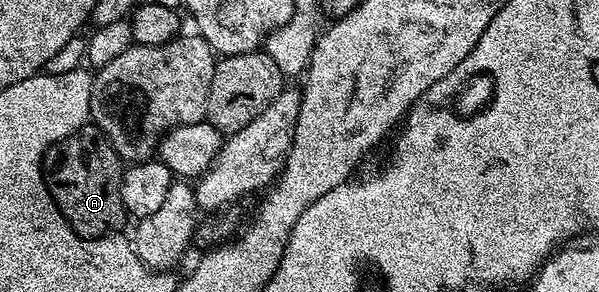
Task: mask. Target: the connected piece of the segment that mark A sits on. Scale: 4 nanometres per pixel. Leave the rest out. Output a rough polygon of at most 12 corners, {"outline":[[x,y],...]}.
{"outline":[[85,126],[48,149],[48,192],[80,236],[130,220],[125,165]]}

